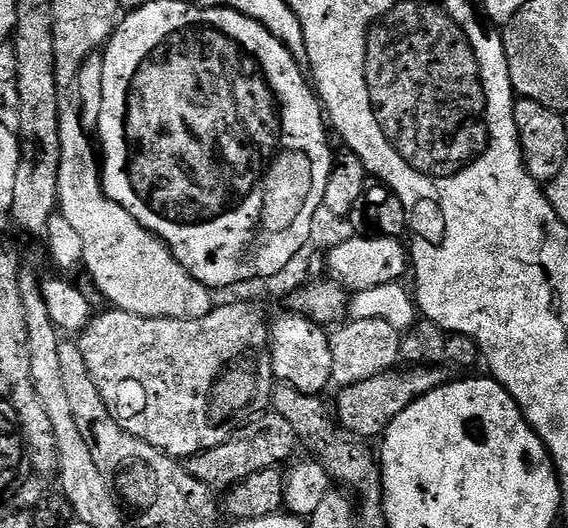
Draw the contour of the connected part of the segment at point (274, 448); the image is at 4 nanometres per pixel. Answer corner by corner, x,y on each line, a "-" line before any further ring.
266,411
235,428
234,434
224,443
203,453
197,453
194,457
185,458
184,464
197,481
203,481
211,487
229,487
237,485
254,473
281,466
281,461
286,461
293,455
294,444
296,445
296,438
292,423
288,423
288,419
276,412

